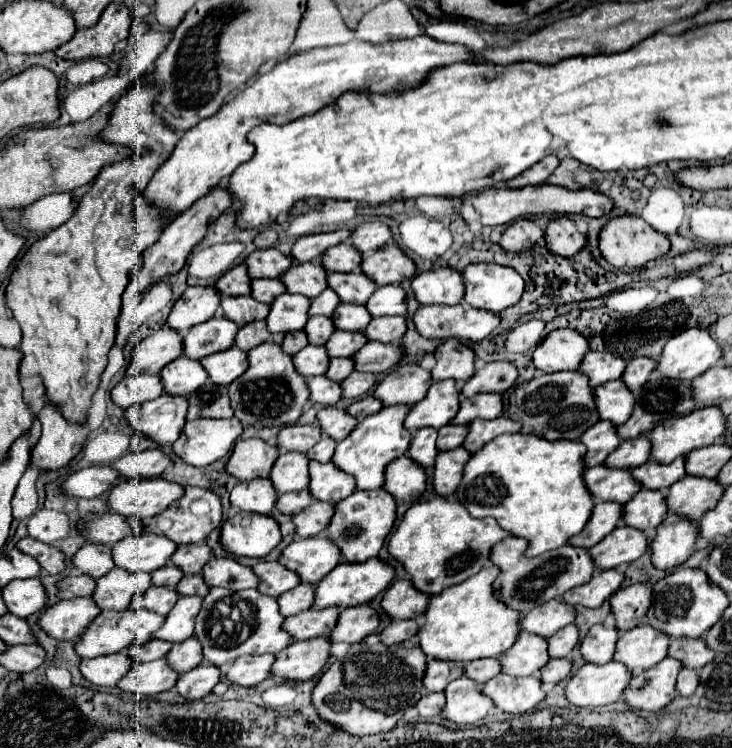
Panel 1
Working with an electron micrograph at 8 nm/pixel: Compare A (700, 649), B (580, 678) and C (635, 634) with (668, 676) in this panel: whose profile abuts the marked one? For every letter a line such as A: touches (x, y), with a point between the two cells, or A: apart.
A: touches (677, 658)
B: touches (627, 685)
C: touches (650, 666)

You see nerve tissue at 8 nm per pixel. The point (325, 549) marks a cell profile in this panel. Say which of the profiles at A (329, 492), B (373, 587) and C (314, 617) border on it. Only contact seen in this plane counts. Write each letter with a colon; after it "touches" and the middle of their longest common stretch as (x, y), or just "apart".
A: apart
B: touches (329, 571)
C: apart

